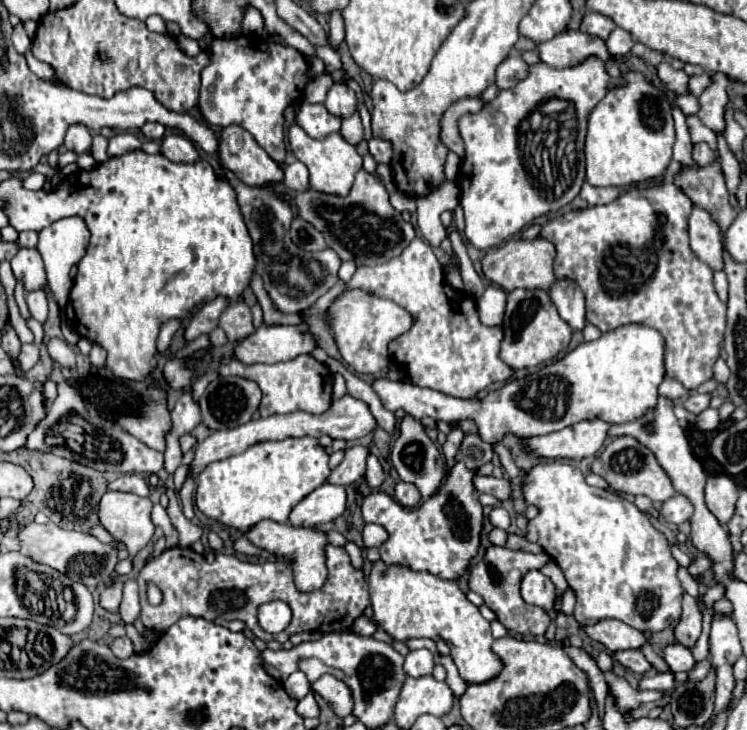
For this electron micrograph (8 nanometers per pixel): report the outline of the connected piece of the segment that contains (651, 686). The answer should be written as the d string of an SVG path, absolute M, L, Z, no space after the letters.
M657 672L655 676L639 678L639 688L641 690L671 690L675 688L675 680L673 680L673 674Z

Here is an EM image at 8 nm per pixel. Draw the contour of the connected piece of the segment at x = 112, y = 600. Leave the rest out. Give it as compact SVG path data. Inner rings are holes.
M115 580L111 586L107 586L101 596L99 596L99 606L107 612L117 612L119 604L121 604L121 590L123 590L123 582Z

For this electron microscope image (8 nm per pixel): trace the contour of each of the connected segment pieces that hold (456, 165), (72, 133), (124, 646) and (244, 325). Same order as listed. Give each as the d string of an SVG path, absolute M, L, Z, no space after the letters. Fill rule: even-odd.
M449 151L445 162L445 176L447 180L455 180L460 172L462 160L452 151Z
M79 124L71 126L67 130L67 136L65 136L65 148L73 150L77 154L87 152L91 148L91 134L89 134L89 130L85 126L79 126Z
M127 636L125 638L115 638L109 648L113 650L113 654L117 658L129 658L133 654L133 644L131 644L131 640Z
M233 302L223 314L219 326L225 330L229 342L243 340L255 332L251 310L245 302Z

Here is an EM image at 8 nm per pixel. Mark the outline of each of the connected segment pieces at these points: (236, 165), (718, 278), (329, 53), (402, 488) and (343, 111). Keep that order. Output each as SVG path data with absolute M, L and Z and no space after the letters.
M237 124L223 128L219 134L217 162L223 170L231 170L249 186L283 180L283 168L275 164L255 138Z
M723 270L713 272L713 282L715 282L715 290L717 290L719 298L727 300L727 276L723 274Z
M331 46L317 48L317 56L325 62L325 70L327 70L327 72L339 70L339 66L341 66L341 56L339 56L339 52L337 52L337 50L333 50Z
M399 482L399 484L395 486L395 500L397 500L399 504L407 506L407 508L413 508L413 506L419 504L421 494L419 494L417 486L411 486L411 484L407 484L407 482Z
M333 84L323 104L333 116L349 118L357 110L357 96L347 84Z

